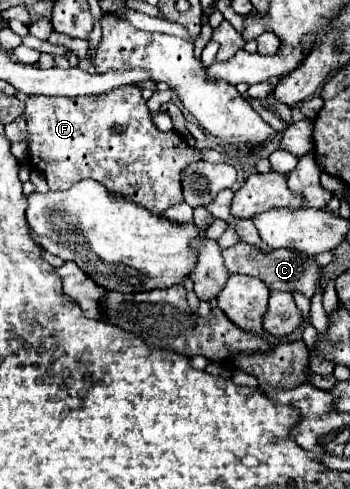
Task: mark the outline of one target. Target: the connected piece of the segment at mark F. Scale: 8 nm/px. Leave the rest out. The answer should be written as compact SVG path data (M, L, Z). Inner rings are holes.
M125 85L103 95L87 95L87 97L45 97L33 95L25 103L25 115L29 123L29 139L27 145L31 149L31 165L47 177L49 189L61 191L69 189L81 179L95 179L103 183L109 191L117 191L127 195L129 199L149 207L155 215L165 213L171 205L183 201L181 195L181 169L189 163L199 161L199 149L191 149L187 141L175 131L159 131L151 121L151 113L141 97L141 87ZM113 125L125 125L123 133L113 133Z

